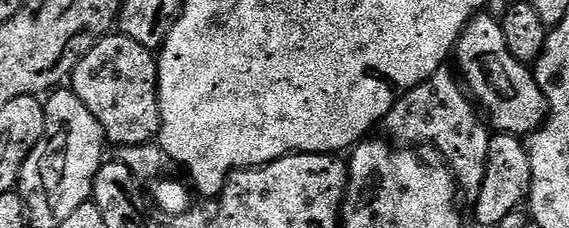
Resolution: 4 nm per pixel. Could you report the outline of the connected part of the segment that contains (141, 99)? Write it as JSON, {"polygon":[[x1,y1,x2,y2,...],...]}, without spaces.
{"polygon":[[122,34,100,37,92,49,76,64,70,87,82,98,86,110,98,118,105,137,119,147,151,144,160,134,160,103,158,102,157,57,153,49,138,46,134,38]]}

